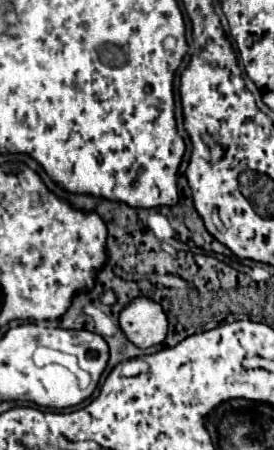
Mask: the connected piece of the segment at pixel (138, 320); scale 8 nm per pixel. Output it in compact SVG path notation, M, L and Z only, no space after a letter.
M149 297L133 299L119 313L121 331L137 347L153 347L165 337L165 311Z

